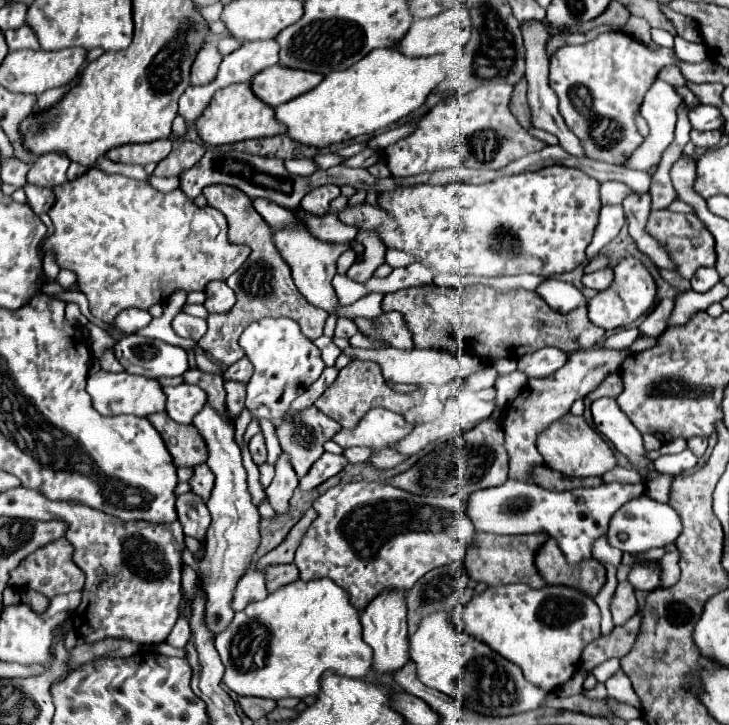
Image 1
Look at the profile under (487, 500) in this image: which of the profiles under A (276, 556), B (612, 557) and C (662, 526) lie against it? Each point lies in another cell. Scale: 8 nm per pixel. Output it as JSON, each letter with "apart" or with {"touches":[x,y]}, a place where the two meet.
{"A":"apart","B":{"touches":[594,543]},"C":{"touches":[619,509]}}

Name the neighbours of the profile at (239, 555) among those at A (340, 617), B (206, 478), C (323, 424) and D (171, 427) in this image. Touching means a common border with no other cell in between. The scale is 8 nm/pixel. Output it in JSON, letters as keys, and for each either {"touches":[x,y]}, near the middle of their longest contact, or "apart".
{"A":{"touches":[227,626]},"B":{"touches":[214,480]},"C":"apart","D":{"touches":[202,440]}}

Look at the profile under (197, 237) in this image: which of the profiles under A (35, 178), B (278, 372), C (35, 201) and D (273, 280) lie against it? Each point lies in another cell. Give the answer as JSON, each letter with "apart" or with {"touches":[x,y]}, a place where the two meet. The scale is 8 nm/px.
{"A":{"touches":[60,184]},"B":"apart","C":{"touches":[54,200]},"D":{"touches":[231,242]}}

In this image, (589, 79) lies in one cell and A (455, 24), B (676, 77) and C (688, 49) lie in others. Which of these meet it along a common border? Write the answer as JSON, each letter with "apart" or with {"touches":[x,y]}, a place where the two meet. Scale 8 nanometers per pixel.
{"A":"apart","B":{"touches":[664,68]},"C":{"touches":[676,55]}}

